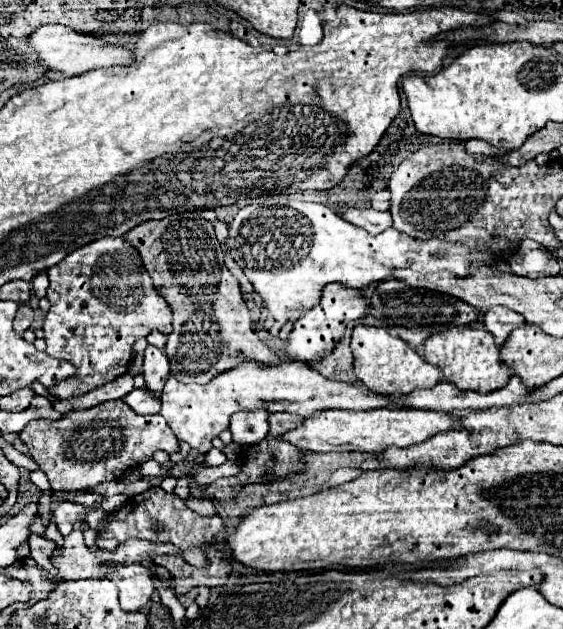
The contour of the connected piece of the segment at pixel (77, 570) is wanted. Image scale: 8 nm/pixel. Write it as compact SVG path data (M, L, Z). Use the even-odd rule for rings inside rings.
M74 529L64 539L62 555L58 555L54 559L58 559L58 571L62 575L66 575L68 579L74 579L74 581L78 581L78 579L110 579L110 581L114 581L120 589L122 609L124 611L140 611L150 601L150 595L156 591L156 587L154 587L156 579L150 575L150 571L146 567L140 565L140 561L152 559L156 555L166 555L166 553L178 553L178 549L172 543L150 543L150 541L142 541L142 539L128 539L114 553L110 553L106 549L90 551L84 545L82 531Z

